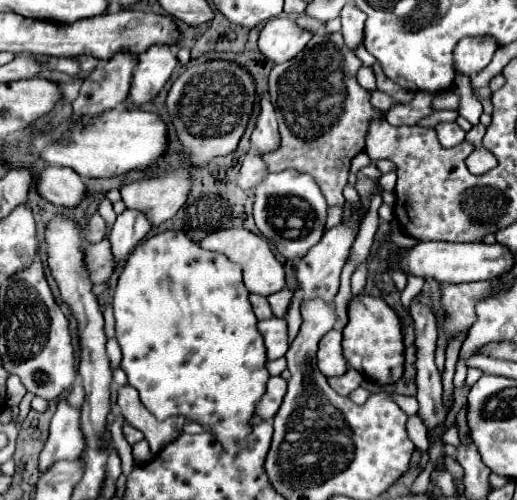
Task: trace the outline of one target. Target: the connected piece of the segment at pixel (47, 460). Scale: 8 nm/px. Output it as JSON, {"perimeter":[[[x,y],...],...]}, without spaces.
{"perimeter":[[[68,399],[58,401],[58,409],[50,423],[50,437],[40,455],[40,471],[62,459],[76,459],[84,451],[84,433],[80,429],[80,409],[68,405]]]}

